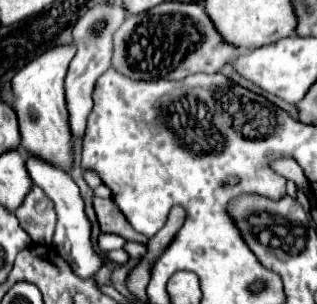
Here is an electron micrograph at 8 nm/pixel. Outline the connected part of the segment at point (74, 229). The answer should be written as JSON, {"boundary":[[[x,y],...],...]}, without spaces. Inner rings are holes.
{"boundary":[[[30,156],[26,162],[28,174],[34,180],[36,186],[40,186],[46,196],[54,202],[56,206],[56,214],[58,214],[58,224],[56,224],[56,232],[54,232],[54,246],[60,252],[62,258],[66,258],[66,262],[72,266],[72,270],[80,276],[80,278],[90,278],[94,276],[104,264],[106,264],[106,254],[96,252],[94,242],[90,238],[90,220],[84,212],[84,200],[80,196],[80,190],[76,186],[76,182],[62,170],[54,168],[48,162],[42,162],[40,158]]]}

